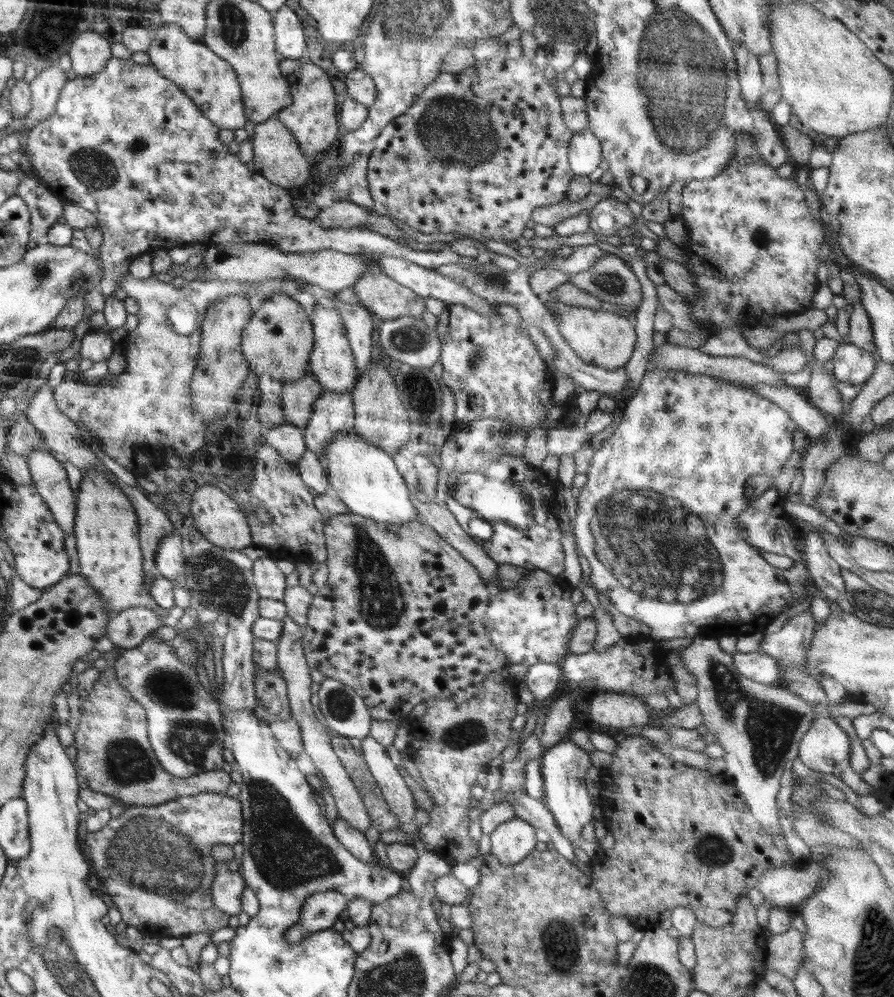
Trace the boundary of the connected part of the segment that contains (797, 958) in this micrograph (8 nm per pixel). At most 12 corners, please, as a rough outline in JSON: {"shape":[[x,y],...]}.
{"shape":[[790,926],[768,941],[766,970],[792,981],[803,933]]}

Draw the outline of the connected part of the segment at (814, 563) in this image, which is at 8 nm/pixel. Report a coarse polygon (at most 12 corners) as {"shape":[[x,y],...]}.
{"shape":[[816,530],[805,536],[809,573],[827,600],[845,594],[841,566]]}

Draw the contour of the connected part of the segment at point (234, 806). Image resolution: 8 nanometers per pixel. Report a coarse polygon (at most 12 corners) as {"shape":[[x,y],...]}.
{"shape":[[220,793],[126,806],[83,847],[127,926],[228,927],[214,844],[243,837]]}

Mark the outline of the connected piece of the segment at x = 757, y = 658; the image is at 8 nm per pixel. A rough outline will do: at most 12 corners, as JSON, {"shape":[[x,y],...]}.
{"shape":[[736,653],[742,676],[759,684],[777,685],[781,666],[772,656]]}

